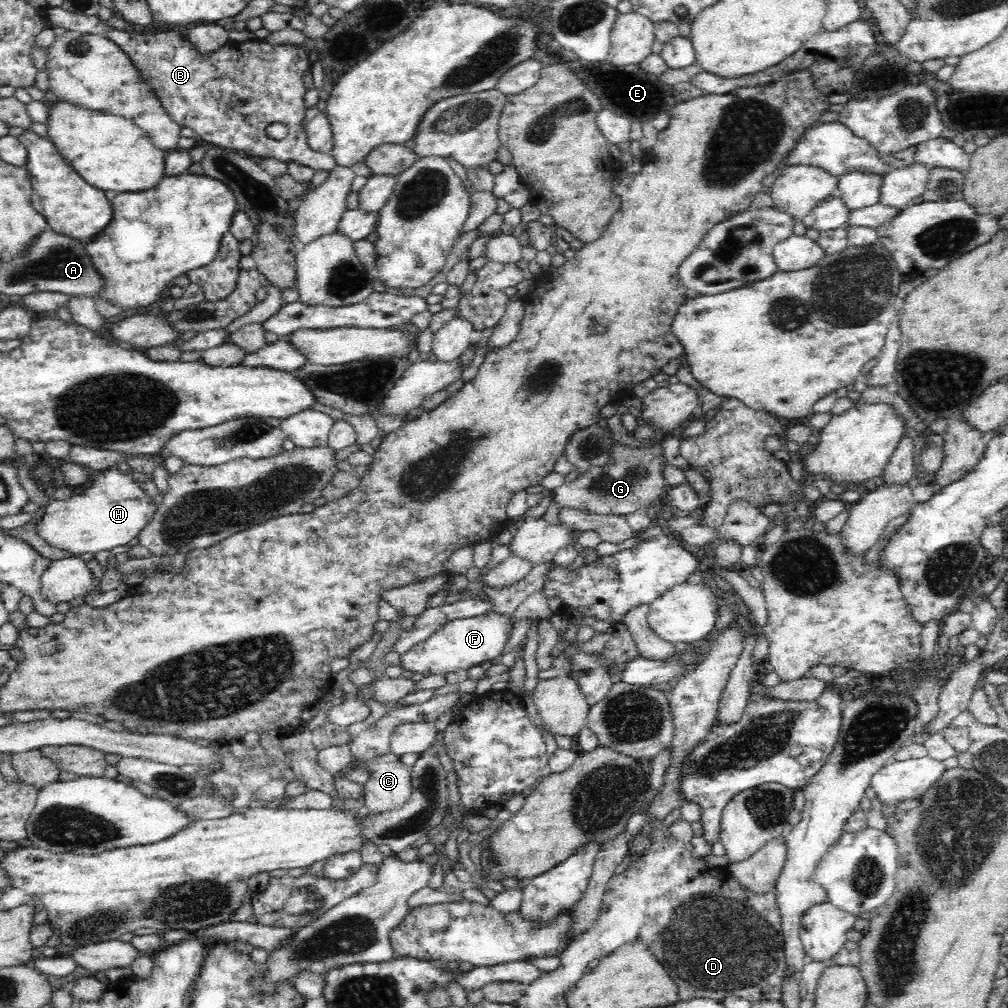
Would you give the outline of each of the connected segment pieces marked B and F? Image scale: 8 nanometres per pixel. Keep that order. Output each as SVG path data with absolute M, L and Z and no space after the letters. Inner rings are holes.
M46 7L44 15L50 28L62 28L80 34L100 35L109 41L115 42L124 52L131 56L132 63L143 73L149 84L163 101L164 107L172 120L181 127L193 129L202 140L208 140L223 148L238 150L249 157L276 157L287 162L296 159L300 163L314 167L314 170L324 169L329 171L335 164L335 159L329 154L318 152L310 147L307 136L306 124L306 92L303 78L304 72L311 69L305 47L274 45L265 40L252 42L234 42L230 48L220 50L214 58L200 58L196 54L190 41L178 31L170 30L156 33L140 33L138 30L119 30L108 22L100 20L98 15L84 16L70 14L62 7ZM274 124L283 124L286 127L284 138L271 138L268 130Z
M488 612L481 616L458 618L444 624L435 634L416 644L401 656L402 668L412 672L420 672L424 676L443 674L458 669L478 666L486 660L495 661L506 652L506 644L514 630L516 618L512 613Z

